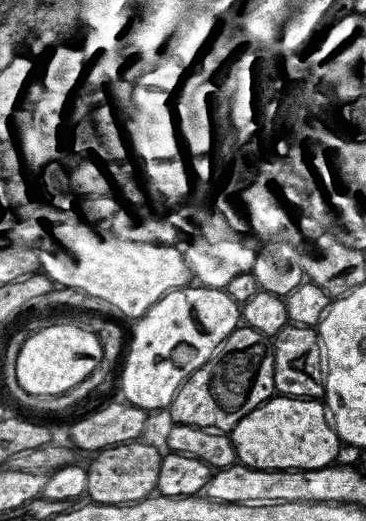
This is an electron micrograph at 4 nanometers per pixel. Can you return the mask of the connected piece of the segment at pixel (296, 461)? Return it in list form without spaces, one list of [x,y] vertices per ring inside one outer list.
[[[274,396],[274,399],[263,401],[262,405],[251,414],[245,414],[236,424],[232,432],[232,450],[238,453],[237,461],[243,466],[251,466],[257,470],[274,469],[306,469],[319,470],[325,466],[335,465],[340,448],[340,441],[327,415],[320,409],[319,403],[305,398],[284,398]]]

